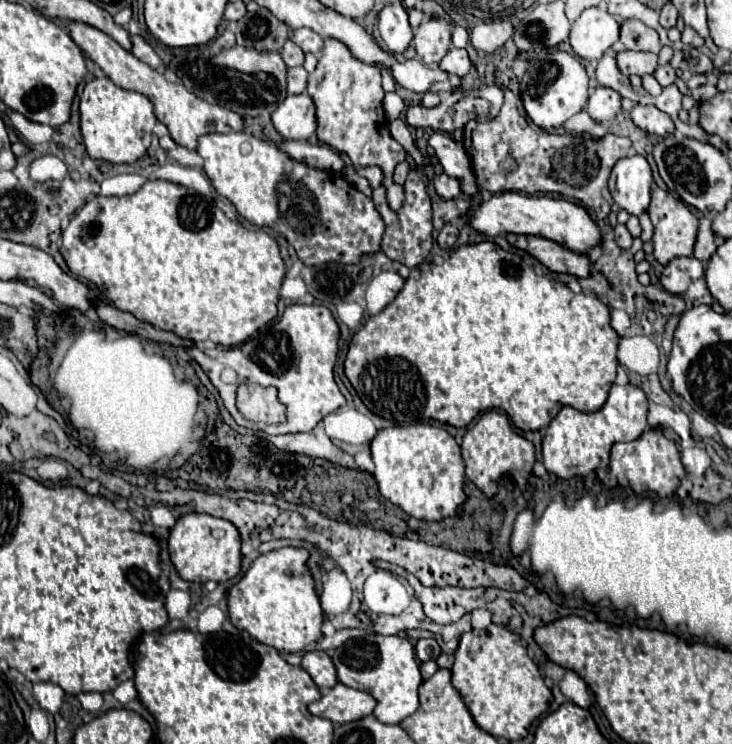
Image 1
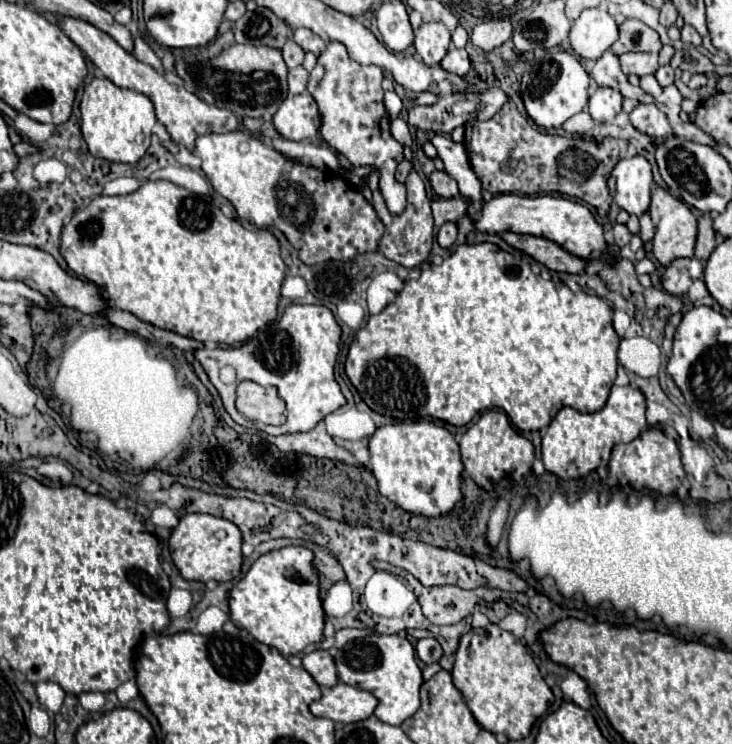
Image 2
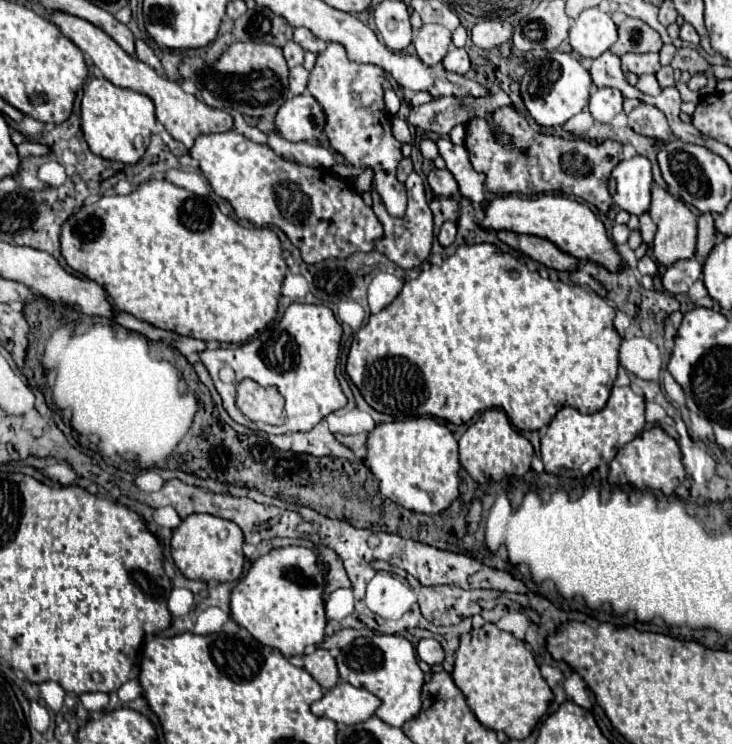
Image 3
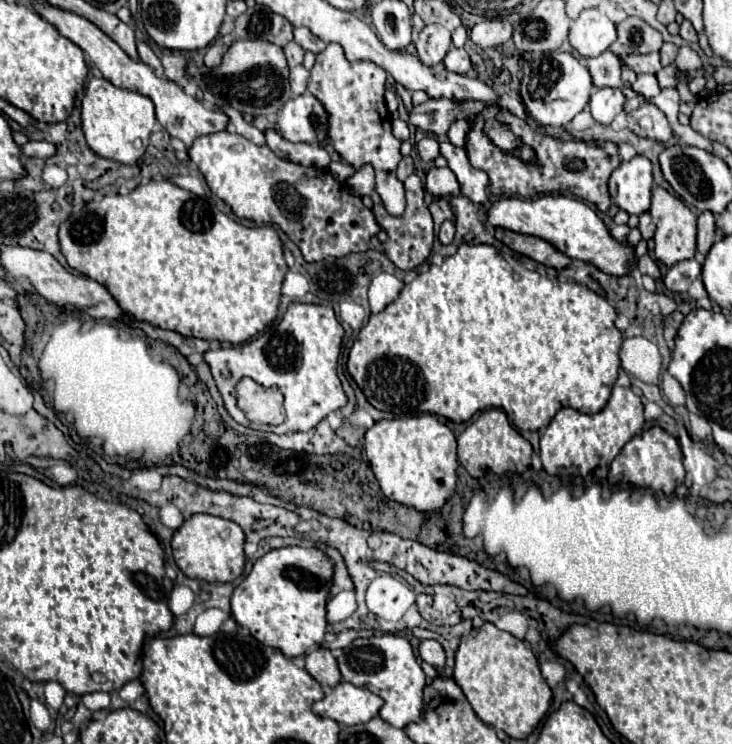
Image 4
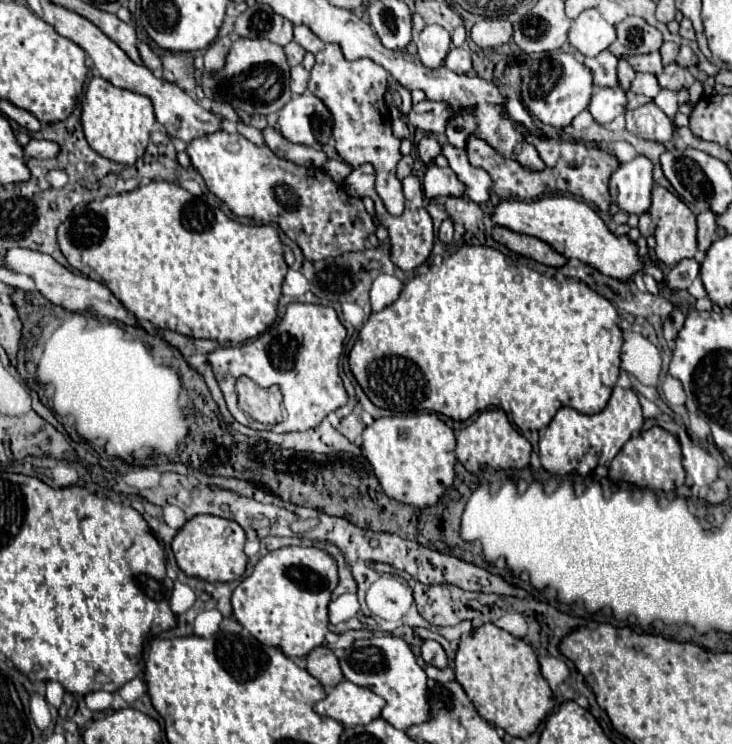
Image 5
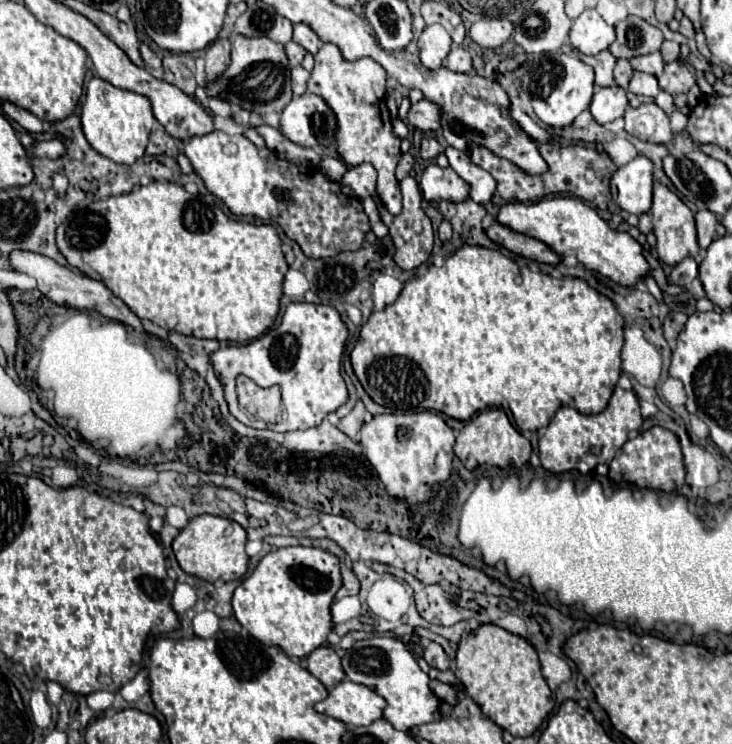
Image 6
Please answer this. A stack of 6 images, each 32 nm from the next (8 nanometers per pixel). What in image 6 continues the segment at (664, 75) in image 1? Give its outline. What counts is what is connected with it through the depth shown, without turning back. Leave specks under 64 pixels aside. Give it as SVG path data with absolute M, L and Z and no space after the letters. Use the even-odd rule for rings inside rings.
M678 60L666 64L664 74L662 74L658 80L660 80L660 88L662 88L664 92L672 94L672 96L684 94L684 92L688 92L688 90L696 84L696 80L694 80L694 76L690 74L688 66L682 64L682 62L678 62Z

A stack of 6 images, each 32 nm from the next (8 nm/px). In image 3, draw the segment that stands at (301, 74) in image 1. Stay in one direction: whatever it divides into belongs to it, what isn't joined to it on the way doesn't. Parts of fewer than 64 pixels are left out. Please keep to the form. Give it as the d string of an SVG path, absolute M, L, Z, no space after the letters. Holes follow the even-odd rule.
M296 66L290 70L290 92L292 94L302 94L306 90L308 82L308 70L304 66Z

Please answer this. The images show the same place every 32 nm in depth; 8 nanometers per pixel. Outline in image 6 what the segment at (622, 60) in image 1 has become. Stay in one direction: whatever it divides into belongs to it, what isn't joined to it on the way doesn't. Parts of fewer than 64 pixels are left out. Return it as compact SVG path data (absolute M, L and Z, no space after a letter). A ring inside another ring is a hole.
M654 52L648 56L636 56L630 60L630 64L634 70L640 70L640 72L646 72L652 76L660 76L660 72L664 68L664 60L662 60L660 52Z

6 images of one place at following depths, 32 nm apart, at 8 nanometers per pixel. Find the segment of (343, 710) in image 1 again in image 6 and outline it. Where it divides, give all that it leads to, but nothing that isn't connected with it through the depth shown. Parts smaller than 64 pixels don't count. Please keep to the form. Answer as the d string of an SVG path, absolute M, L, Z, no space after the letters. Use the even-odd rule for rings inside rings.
M342 680L336 684L328 698L316 704L320 714L342 720L346 726L368 726L382 718L382 710L386 708L386 700L378 696L364 684L356 684L352 680Z

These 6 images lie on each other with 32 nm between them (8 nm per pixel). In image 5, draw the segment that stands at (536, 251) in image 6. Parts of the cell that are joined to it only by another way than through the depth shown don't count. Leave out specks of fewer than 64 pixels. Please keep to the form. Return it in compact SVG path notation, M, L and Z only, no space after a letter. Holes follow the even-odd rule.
M494 226L492 228L492 238L500 244L504 244L508 250L516 252L516 254L522 254L526 258L532 258L540 264L546 264L546 266L564 266L566 264L566 258L562 254L558 254L556 250L552 250L546 242L534 238L534 236L526 236L526 234L518 234L518 232L512 232L504 226Z

